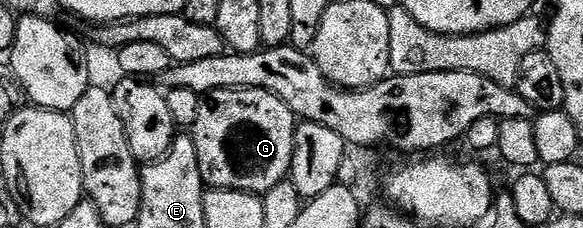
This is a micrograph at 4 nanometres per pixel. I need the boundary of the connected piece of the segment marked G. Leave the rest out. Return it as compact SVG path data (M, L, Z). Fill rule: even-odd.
M218 89L203 96L198 109L198 121L190 129L192 140L198 149L198 165L209 188L245 191L251 195L263 195L283 179L289 178L294 157L294 137L298 120L292 110L274 93L262 89Z

